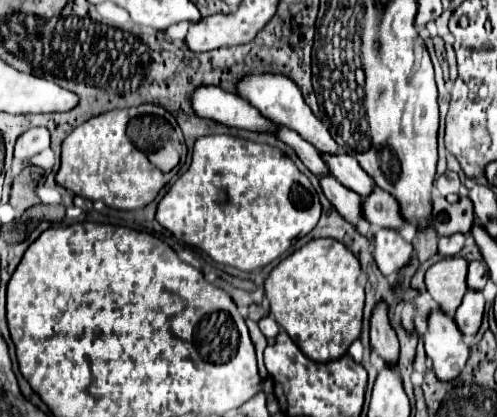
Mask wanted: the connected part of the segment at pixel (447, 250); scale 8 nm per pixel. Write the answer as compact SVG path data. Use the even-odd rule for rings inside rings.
M456 233L450 237L440 237L438 253L444 257L454 257L464 247L464 241L466 241L466 235L462 235L462 233Z

